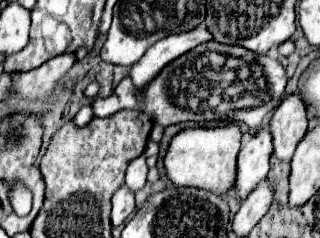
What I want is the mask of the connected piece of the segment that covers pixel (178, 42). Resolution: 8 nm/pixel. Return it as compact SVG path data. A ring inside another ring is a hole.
M202 24L200 28L194 28L192 32L180 32L176 36L166 36L164 40L158 40L140 60L136 66L132 66L130 76L136 88L144 88L166 64L176 60L178 56L186 54L188 50L196 48L202 42L212 40L212 34Z

